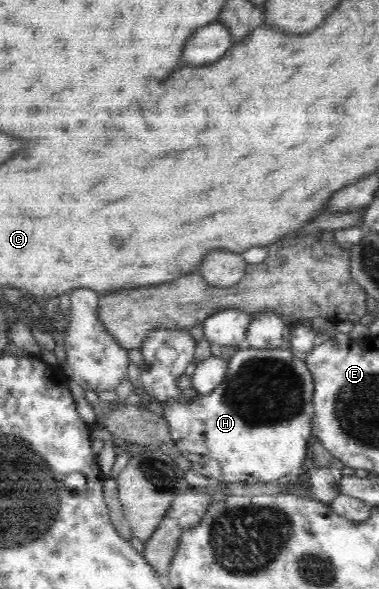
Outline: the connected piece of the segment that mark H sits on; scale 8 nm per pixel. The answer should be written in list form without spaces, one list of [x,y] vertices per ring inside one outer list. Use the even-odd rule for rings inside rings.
[[[161,327],[153,329],[141,347],[146,365],[140,373],[143,395],[164,403],[163,417],[168,421],[170,436],[181,455],[191,463],[190,469],[217,483],[269,483],[299,472],[307,455],[314,419],[314,381],[303,357],[288,345],[275,349],[239,349],[228,361],[228,373],[221,385],[217,385],[209,395],[187,401],[180,398],[183,391],[179,390],[177,383],[194,359],[196,344],[188,330],[173,331]]]

